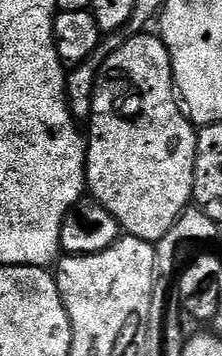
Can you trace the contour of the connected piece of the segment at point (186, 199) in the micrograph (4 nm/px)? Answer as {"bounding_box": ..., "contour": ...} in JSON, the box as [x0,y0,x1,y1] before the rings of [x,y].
{"bounding_box":[85,33,198,244],"contour":[[[156,33],[126,37],[123,48],[103,64],[93,90],[93,114],[87,129],[85,180],[92,201],[107,208],[128,237],[154,244],[160,243],[160,238],[168,239],[173,225],[193,202],[198,131],[179,101],[169,49]]]}

